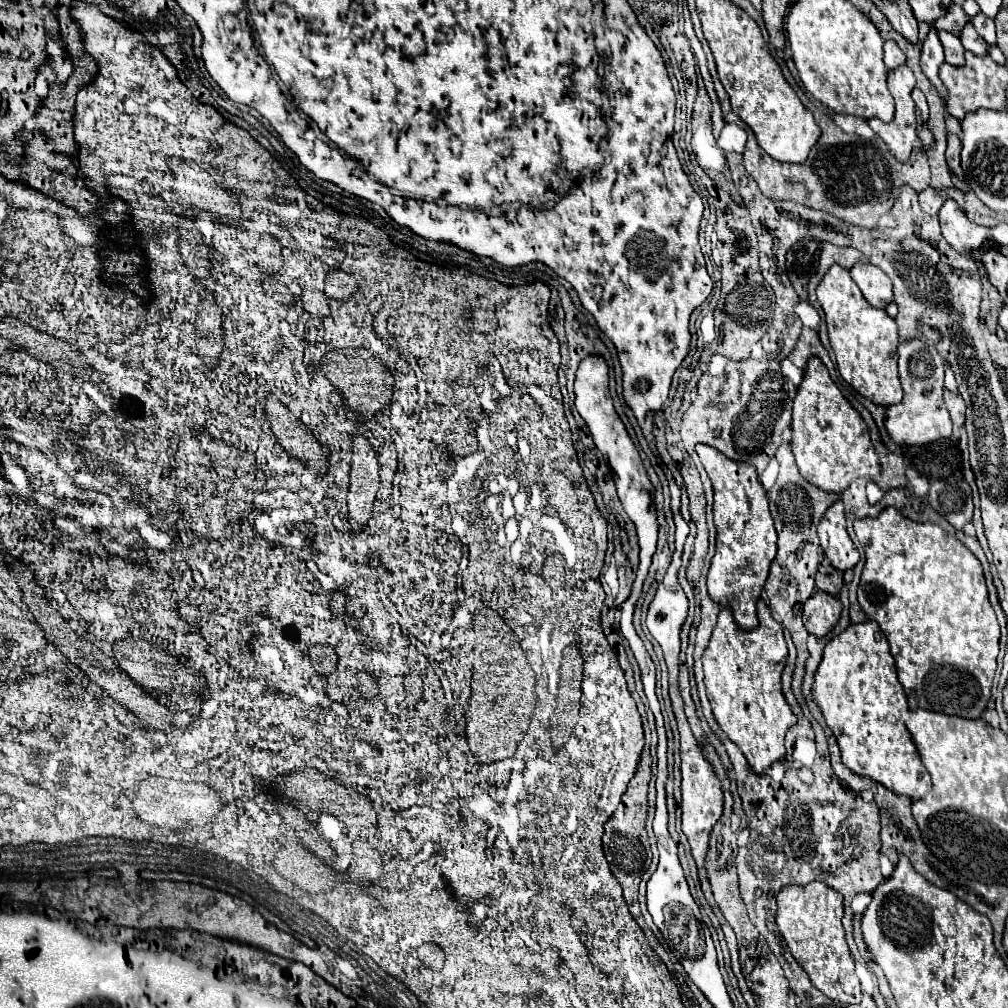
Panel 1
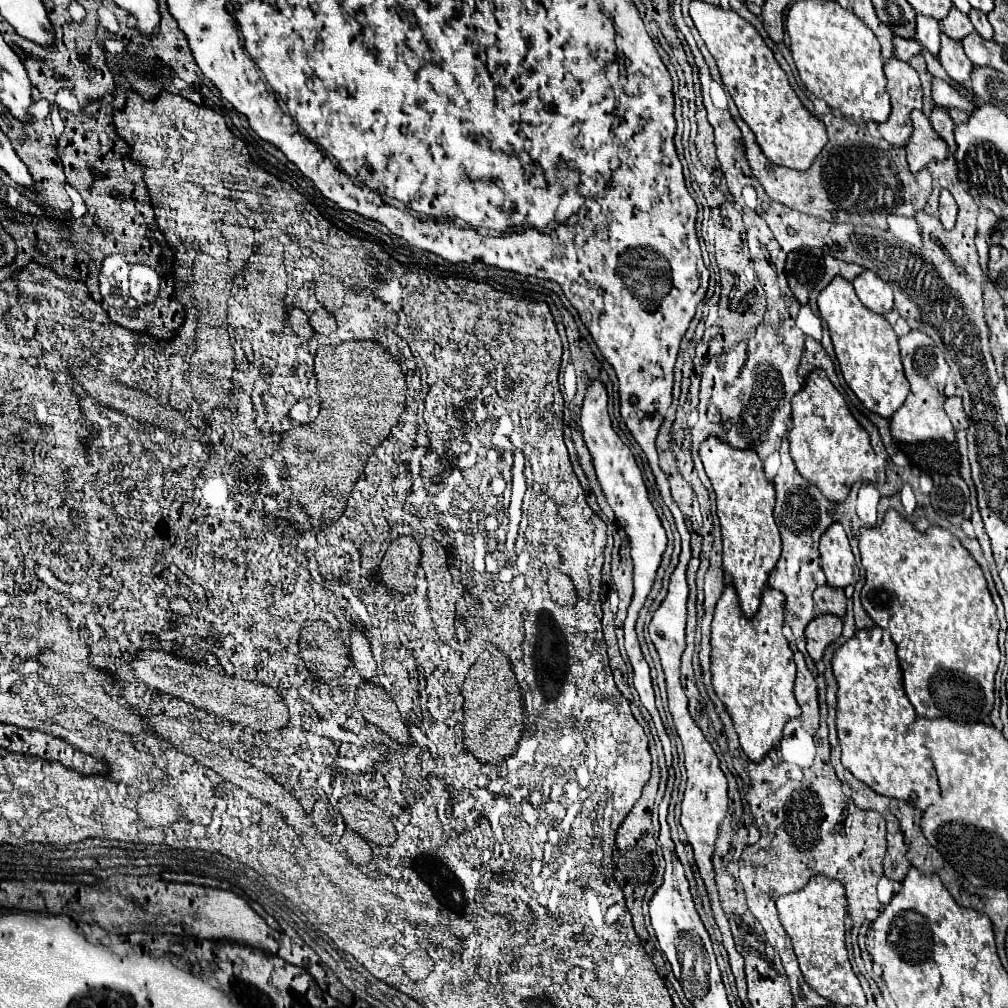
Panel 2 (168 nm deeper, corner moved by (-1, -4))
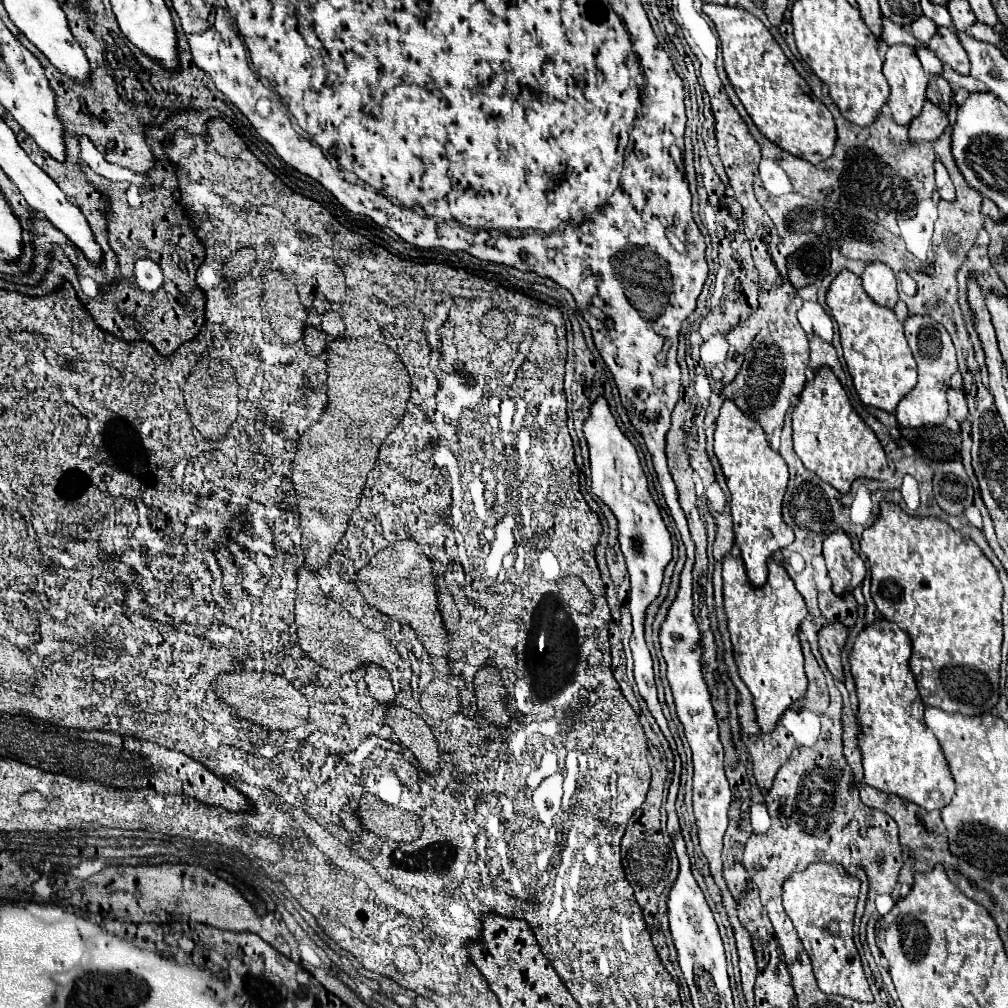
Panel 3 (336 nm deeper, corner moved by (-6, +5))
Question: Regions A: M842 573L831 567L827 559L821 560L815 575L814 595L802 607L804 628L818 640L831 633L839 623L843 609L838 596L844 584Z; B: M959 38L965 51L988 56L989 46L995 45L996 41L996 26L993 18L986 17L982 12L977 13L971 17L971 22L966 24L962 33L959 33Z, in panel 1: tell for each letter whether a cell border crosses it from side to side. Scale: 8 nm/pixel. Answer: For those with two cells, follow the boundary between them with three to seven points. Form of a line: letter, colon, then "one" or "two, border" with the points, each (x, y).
A: two, border (815, 590), (818, 589), (828, 595), (838, 597)
B: two, border (971, 22), (973, 28), (988, 46)

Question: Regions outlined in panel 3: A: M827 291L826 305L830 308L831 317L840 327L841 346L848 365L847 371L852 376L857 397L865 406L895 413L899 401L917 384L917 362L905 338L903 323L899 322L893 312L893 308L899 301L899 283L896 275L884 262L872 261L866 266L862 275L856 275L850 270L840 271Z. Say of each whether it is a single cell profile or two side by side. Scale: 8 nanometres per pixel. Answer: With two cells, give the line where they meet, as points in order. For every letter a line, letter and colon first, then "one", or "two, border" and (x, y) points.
A: two, border (861, 275), (860, 279), (864, 291), (879, 305), (892, 309)

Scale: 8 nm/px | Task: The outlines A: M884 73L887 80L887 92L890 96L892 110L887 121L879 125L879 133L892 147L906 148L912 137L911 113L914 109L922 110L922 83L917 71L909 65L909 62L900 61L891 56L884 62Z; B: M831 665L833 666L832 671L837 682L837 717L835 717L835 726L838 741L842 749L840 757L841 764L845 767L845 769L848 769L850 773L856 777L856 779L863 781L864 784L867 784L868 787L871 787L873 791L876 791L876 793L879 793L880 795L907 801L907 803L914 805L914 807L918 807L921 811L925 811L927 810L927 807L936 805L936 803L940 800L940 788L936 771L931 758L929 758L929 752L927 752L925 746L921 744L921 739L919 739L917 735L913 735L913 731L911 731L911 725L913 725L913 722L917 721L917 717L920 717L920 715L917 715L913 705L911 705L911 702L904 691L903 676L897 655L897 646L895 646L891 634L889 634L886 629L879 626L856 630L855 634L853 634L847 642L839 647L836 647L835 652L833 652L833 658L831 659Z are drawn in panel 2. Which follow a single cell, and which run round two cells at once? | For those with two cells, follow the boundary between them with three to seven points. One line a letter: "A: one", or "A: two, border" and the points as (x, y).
A: one
B: one

